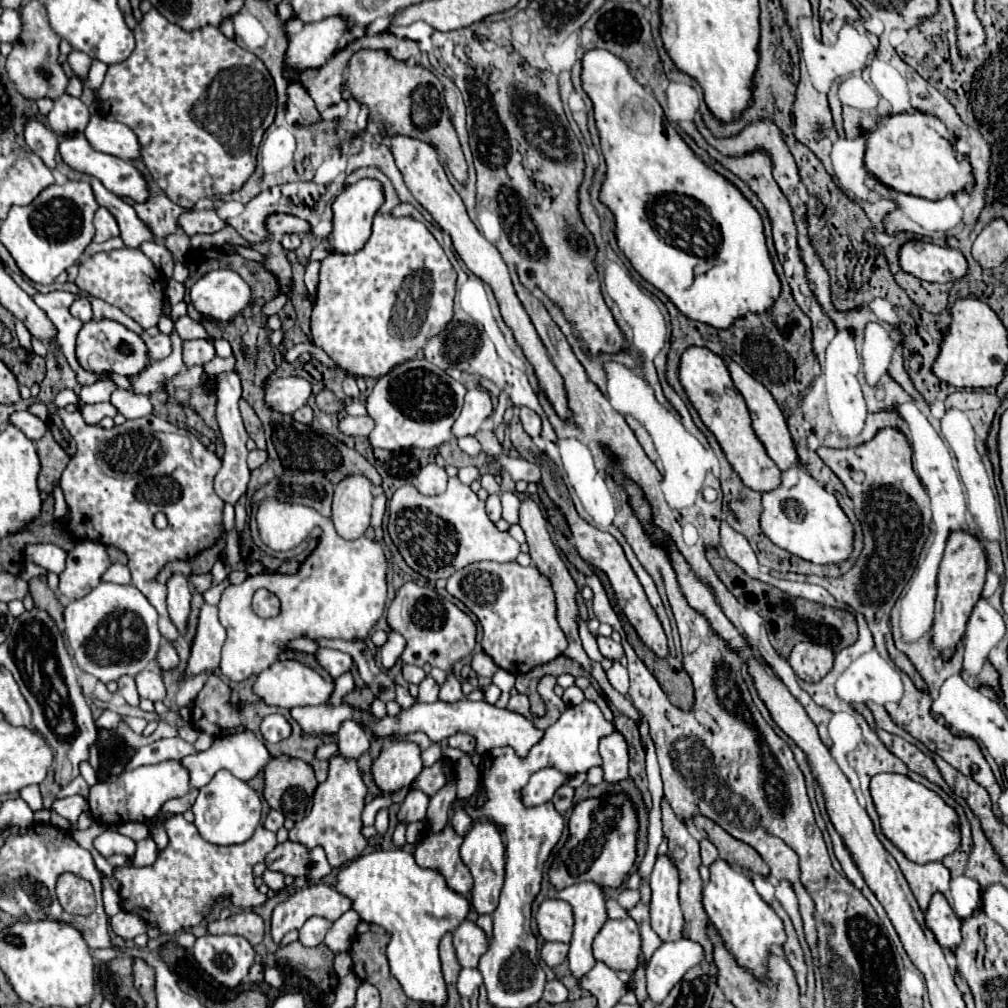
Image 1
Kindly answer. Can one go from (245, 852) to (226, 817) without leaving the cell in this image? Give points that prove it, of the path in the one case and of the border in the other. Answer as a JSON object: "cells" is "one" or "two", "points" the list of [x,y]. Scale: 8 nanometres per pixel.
{"cells":"two","points":[[193,823],[198,828],[200,835],[208,843],[221,846],[245,843],[262,824]]}

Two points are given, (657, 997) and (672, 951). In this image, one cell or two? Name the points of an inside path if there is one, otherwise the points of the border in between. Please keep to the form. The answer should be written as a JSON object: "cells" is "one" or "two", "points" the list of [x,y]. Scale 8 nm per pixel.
{"cells":"one","points":[[666,979]]}

